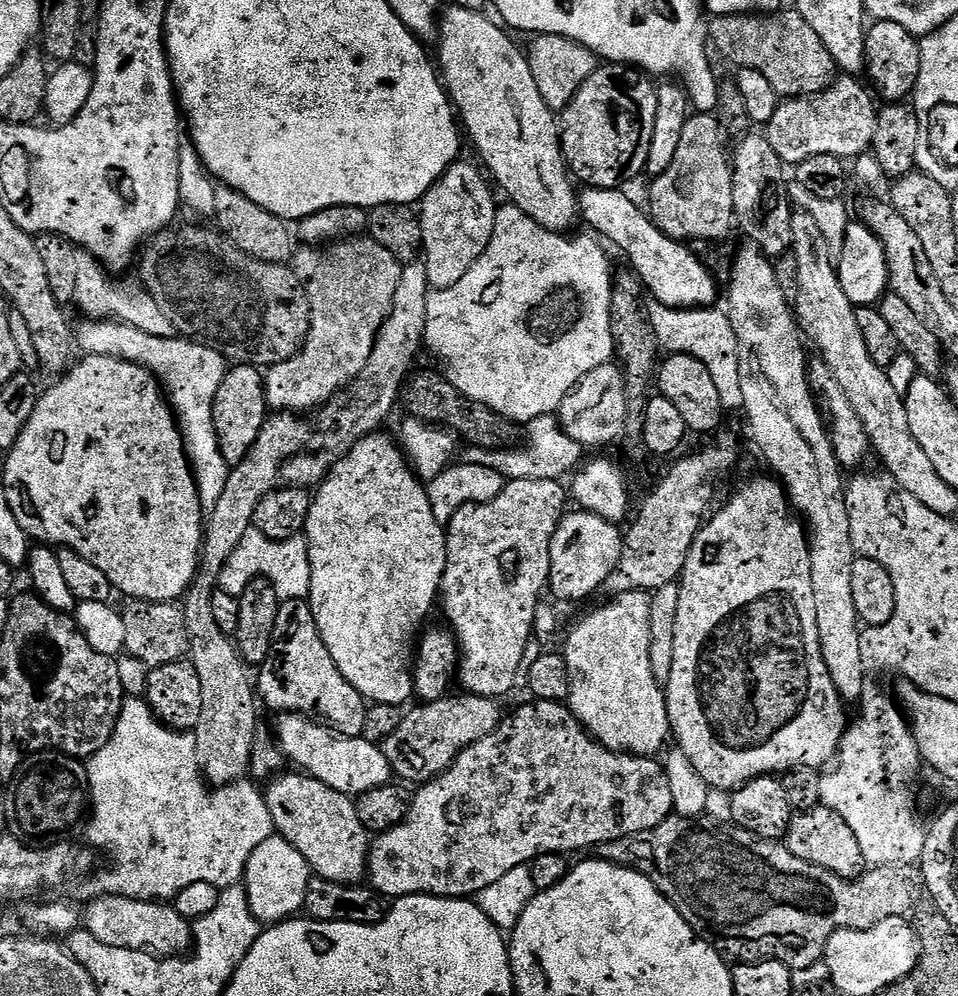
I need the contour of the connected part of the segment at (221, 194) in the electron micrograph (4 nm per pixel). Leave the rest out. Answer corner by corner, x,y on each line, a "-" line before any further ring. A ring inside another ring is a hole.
223,186
217,187
216,197
214,198
214,224
219,231
228,237
238,250
250,254
250,258
258,258
262,262
271,264
291,265
298,251
298,240
294,235
294,228
287,220
281,216
270,214
258,202
250,202
246,194
242,194
233,188
-
293,236
293,237
292,237

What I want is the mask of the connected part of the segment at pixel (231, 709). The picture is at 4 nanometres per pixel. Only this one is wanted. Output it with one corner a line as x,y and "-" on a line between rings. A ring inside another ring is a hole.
422,262
403,265
400,285
394,294
392,312
388,315
387,322
380,327
380,332
374,342
374,350
370,354
368,364
362,370
360,377
352,381
347,391
337,396
336,399
328,401
323,408
315,413
316,428
311,428
304,421
307,419
290,412
269,415
249,453
246,454
240,464
235,465
229,471
226,490
222,490
222,498
218,498
218,506
207,515
204,526
204,546
200,549
200,566
196,578
192,582
192,587
186,593
182,607
188,627
190,662
194,666
194,670
198,670
198,682
202,682
202,718
198,718
198,726
194,730
196,757
200,759
203,779
209,785
235,784
249,771
258,727
258,721
256,721
258,692
254,687
253,677
252,680
248,677
249,665
240,656
240,652
230,639
229,633
218,630
218,621
214,619
212,593
217,591
220,571
226,566
230,554
234,554
238,542
242,542
244,535
253,527
252,515
254,510
258,510
258,502
262,502
262,498
266,494
279,488
311,489
313,486
319,485
331,468
342,458
346,458
346,454
350,454
350,450
359,440
371,436
373,432
381,431
382,425
380,423
391,414
395,404
397,407
409,375
408,366
415,358
416,351
421,351
424,343
426,302
429,291
426,266

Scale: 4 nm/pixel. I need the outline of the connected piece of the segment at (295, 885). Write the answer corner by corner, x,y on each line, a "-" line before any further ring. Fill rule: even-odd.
274,834
266,842
262,842
262,846
254,850
254,854
250,854
242,887
248,895
252,915
271,926
293,919
303,909
308,883
312,879
314,873
308,867
306,858
302,858
302,854
298,854
298,850
294,850
288,840

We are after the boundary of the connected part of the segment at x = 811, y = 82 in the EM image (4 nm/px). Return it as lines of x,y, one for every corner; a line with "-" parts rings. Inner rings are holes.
781,10
771,14
715,16
711,17
708,25
708,39
711,47
724,60
736,64
737,69
753,68
774,86
777,97
813,97
830,88
837,79
838,69
830,51
826,50
826,43
814,34
813,27
806,22
795,10

